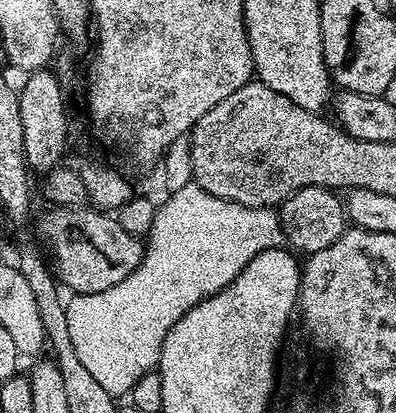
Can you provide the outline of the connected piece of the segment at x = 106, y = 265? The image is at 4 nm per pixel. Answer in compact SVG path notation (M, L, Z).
M51 207L48 209L49 209L48 213L45 214L44 217L40 219L39 227L37 226L37 229L38 229L38 232L41 234L41 237L42 237L41 232L43 232L43 237L45 240L47 240L47 243L45 242L45 249L46 249L46 252L49 254L50 264L53 266L54 276L58 278L58 280L62 282L63 285L64 283L67 284L68 287L72 289L70 291L72 294L78 295L81 293L96 293L97 291L109 291L109 287L117 287L117 283L121 283L121 279L129 279L129 275L133 275L133 271L137 271L137 267L139 266L139 264L143 262L143 250L145 248L144 242L140 240L140 238L136 236L136 234L130 233L129 231L125 231L125 227L121 227L121 223L119 222L119 220L116 219L114 216L112 216L110 212L100 211L98 208L95 208L95 207L82 207L82 208Z

